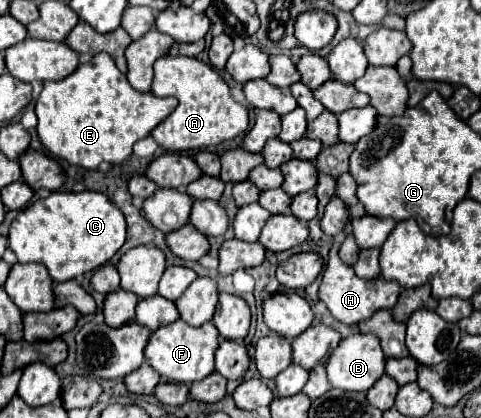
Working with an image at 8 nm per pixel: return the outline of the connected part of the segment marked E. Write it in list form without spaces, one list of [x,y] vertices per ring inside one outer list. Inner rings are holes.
[[[97,54],[91,62],[79,64],[67,78],[43,82],[43,90],[35,102],[35,114],[39,118],[37,132],[43,146],[53,156],[73,166],[95,170],[99,162],[125,162],[133,152],[133,144],[149,136],[175,106],[177,98],[157,98],[151,92],[133,90],[111,56]]]

